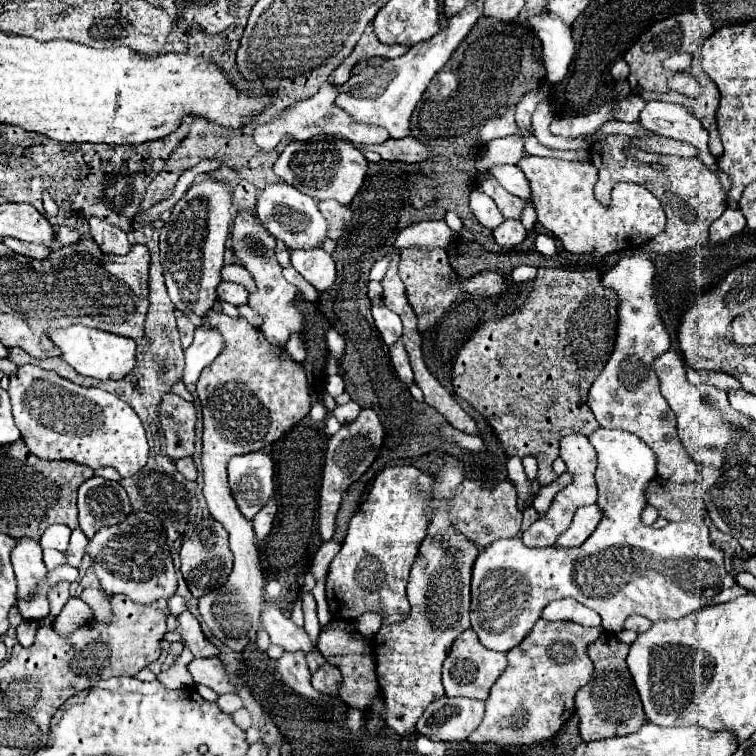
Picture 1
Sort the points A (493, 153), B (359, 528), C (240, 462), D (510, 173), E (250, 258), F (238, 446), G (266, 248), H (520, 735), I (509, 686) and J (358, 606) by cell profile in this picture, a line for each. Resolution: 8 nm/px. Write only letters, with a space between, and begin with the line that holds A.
A
B J
C
D
E G
F
H I

